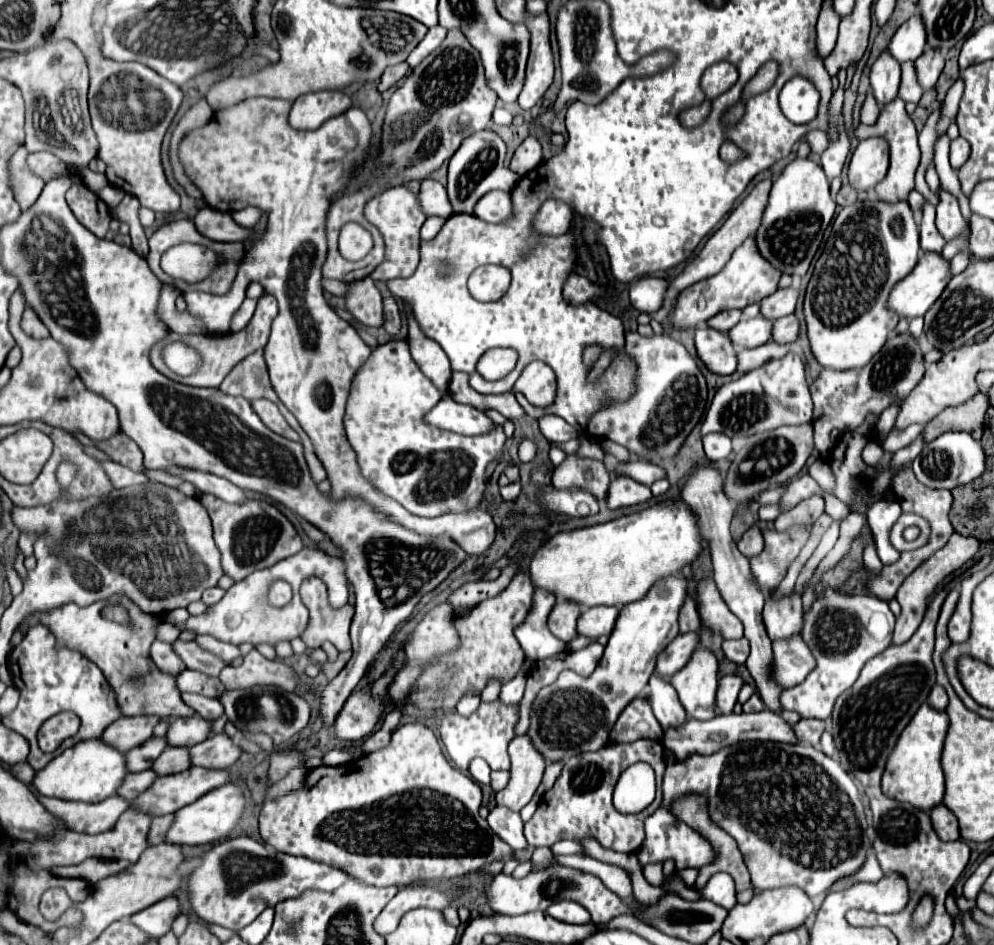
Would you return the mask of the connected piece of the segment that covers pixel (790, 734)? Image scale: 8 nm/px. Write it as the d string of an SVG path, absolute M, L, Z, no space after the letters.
M762 710L762 712L754 712L754 714L726 714L726 716L716 716L714 720L706 720L706 722L698 722L698 720L688 720L682 726L676 728L666 728L664 730L664 748L670 750L678 760L688 758L690 754L698 752L698 754L712 754L732 742L738 740L772 740L772 742L788 742L788 744L796 744L798 736L792 728L792 724L788 724L780 714L772 712L772 710Z

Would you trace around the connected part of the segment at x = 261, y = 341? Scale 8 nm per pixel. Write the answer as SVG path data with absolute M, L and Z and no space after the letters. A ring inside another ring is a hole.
M262 296L262 298L258 300L258 308L256 308L254 318L250 320L250 324L248 324L244 330L240 330L240 332L230 332L230 334L226 334L226 336L222 336L222 338L204 336L204 334L186 334L186 336L180 336L180 334L170 332L162 342L158 342L158 344L152 346L152 350L150 350L150 362L152 362L152 366L154 366L160 374L168 376L168 378L174 380L174 382L188 384L188 386L218 386L218 384L226 378L226 374L232 370L232 366L236 366L238 362L242 362L242 358L254 354L254 350L260 350L260 348L264 348L264 346L268 344L270 326L272 326L272 320L276 318L276 314L278 314L276 298L274 298L274 296ZM172 340L182 340L182 342L186 342L186 344L192 344L192 346L202 354L204 364L202 364L202 368L200 368L194 376L186 376L186 378L176 376L174 372L170 372L170 370L162 364L160 350L162 350L164 344L168 344L168 342L172 342Z

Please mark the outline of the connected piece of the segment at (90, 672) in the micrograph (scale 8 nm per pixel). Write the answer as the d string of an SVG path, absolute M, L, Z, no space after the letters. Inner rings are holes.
M36 624L36 626L28 628L24 640L16 648L12 648L12 652L8 656L10 670L14 670L14 684L20 690L20 702L10 716L2 718L2 724L6 728L22 734L30 742L28 764L36 772L42 770L56 754L60 754L60 752L44 754L36 742L38 728L50 716L70 710L80 718L80 722L82 722L80 732L74 738L70 738L70 746L74 746L82 740L98 738L110 726L110 722L114 722L118 716L122 716L120 708L116 706L112 688L108 686L102 672L94 666L94 662L86 660L84 654L80 654L78 650L72 650L66 646L56 646L56 644L58 644L56 636L46 626Z

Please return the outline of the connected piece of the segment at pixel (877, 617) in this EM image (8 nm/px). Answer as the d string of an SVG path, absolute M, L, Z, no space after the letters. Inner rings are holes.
M818 584L816 596L818 598L812 610L804 614L802 628L802 638L816 658L816 670L810 672L806 682L784 690L780 698L784 710L794 710L802 714L802 718L826 720L832 714L836 698L856 682L866 660L874 658L892 644L894 614L888 608L888 602L868 594L850 596L826 590L822 584Z

